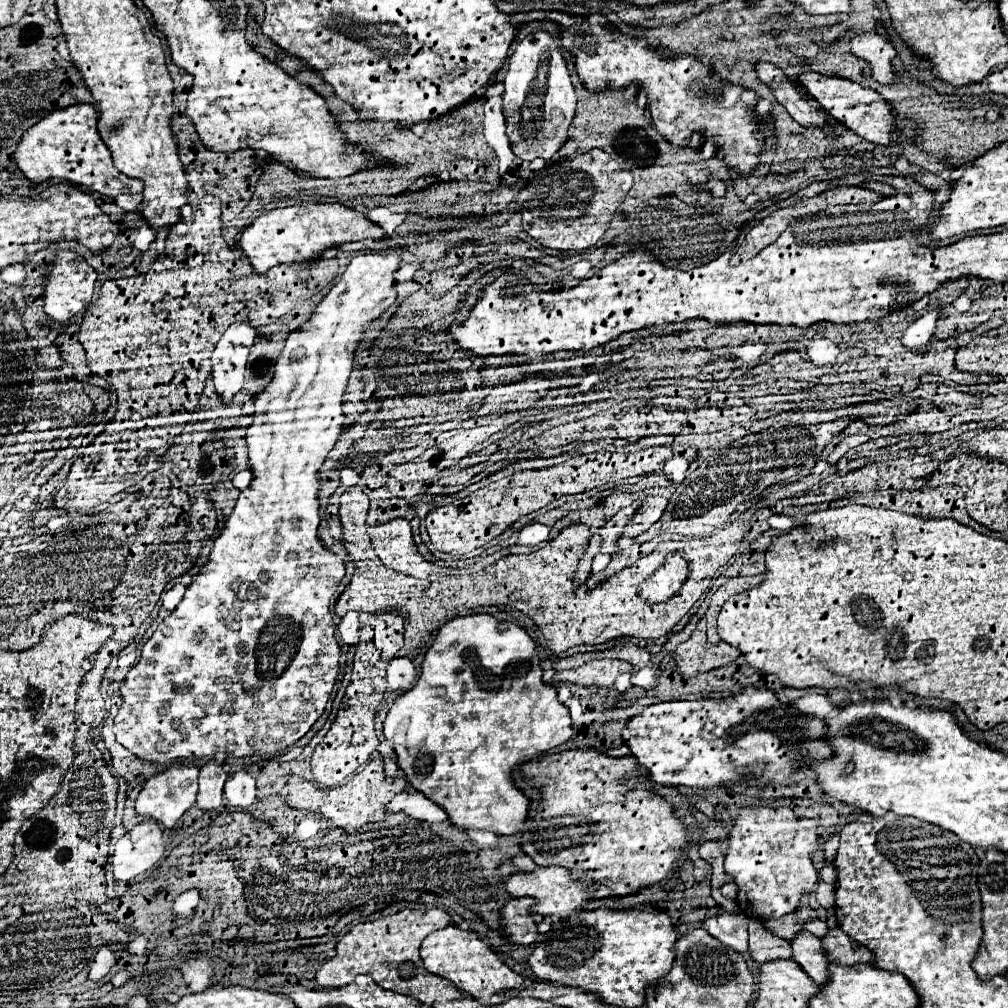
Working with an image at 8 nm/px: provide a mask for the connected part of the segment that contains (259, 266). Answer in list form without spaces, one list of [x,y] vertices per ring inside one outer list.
[[[303,203],[285,209],[267,211],[249,225],[239,241],[239,247],[251,259],[257,273],[265,273],[275,265],[299,265],[299,277],[309,277],[309,265],[321,259],[325,249],[363,239],[383,239],[385,231],[369,221],[363,213],[341,203]]]

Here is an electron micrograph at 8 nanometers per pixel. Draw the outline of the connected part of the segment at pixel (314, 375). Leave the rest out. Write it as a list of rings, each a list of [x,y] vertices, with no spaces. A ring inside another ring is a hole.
[[[355,255],[343,273],[341,281],[327,293],[327,297],[315,307],[313,315],[309,321],[305,321],[299,329],[291,331],[287,337],[287,343],[277,359],[275,365],[275,375],[271,383],[257,395],[255,401],[255,415],[253,415],[253,425],[247,435],[247,447],[249,447],[249,463],[253,471],[253,481],[251,487],[241,491],[237,505],[231,513],[231,517],[225,523],[225,529],[221,535],[215,539],[215,547],[209,555],[207,565],[199,571],[199,575],[193,579],[193,583],[187,587],[181,603],[177,605],[175,611],[171,611],[169,617],[165,617],[157,631],[151,635],[151,639],[143,645],[141,649],[141,659],[139,663],[127,673],[125,685],[121,687],[121,697],[123,705],[119,707],[119,713],[115,717],[115,737],[117,741],[135,753],[139,759],[149,759],[155,763],[171,763],[173,759],[213,759],[215,753],[227,753],[233,757],[249,757],[253,753],[273,753],[273,751],[283,751],[285,747],[293,745],[299,741],[311,725],[323,715],[325,705],[331,697],[333,685],[339,675],[339,657],[341,649],[335,639],[335,623],[331,619],[331,599],[345,577],[345,563],[339,555],[331,553],[323,541],[317,537],[317,527],[319,527],[319,469],[327,457],[327,453],[333,449],[335,441],[339,439],[339,433],[343,429],[343,413],[341,413],[341,399],[347,387],[347,379],[353,369],[353,353],[363,341],[361,335],[363,331],[369,329],[369,325],[381,317],[383,311],[387,311],[395,299],[395,281],[393,273],[399,269],[399,255]]]

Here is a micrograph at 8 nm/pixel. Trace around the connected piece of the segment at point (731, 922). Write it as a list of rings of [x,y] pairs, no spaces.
[[[745,913],[705,915],[701,923],[709,931],[709,935],[719,939],[723,945],[739,953],[747,953],[747,915]]]

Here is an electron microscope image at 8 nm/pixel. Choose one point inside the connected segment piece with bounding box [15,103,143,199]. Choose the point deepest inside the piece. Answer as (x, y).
(66, 144)

